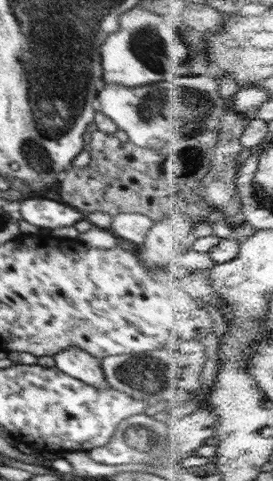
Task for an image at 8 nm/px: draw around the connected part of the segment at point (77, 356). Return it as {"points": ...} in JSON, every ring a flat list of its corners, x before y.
{"points":[[69,346,69,348,55,354,54,359,56,366,63,373,93,387,108,387,105,373,101,369,100,358,96,358,75,346]]}

